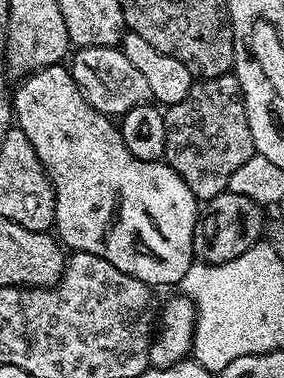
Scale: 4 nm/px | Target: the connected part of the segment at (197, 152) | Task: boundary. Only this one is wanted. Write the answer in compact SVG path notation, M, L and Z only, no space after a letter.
M234 72L196 80L181 103L166 106L163 118L165 163L185 179L189 191L193 191L195 200L200 203L228 192L233 173L256 154L243 94L239 92L239 81Z

